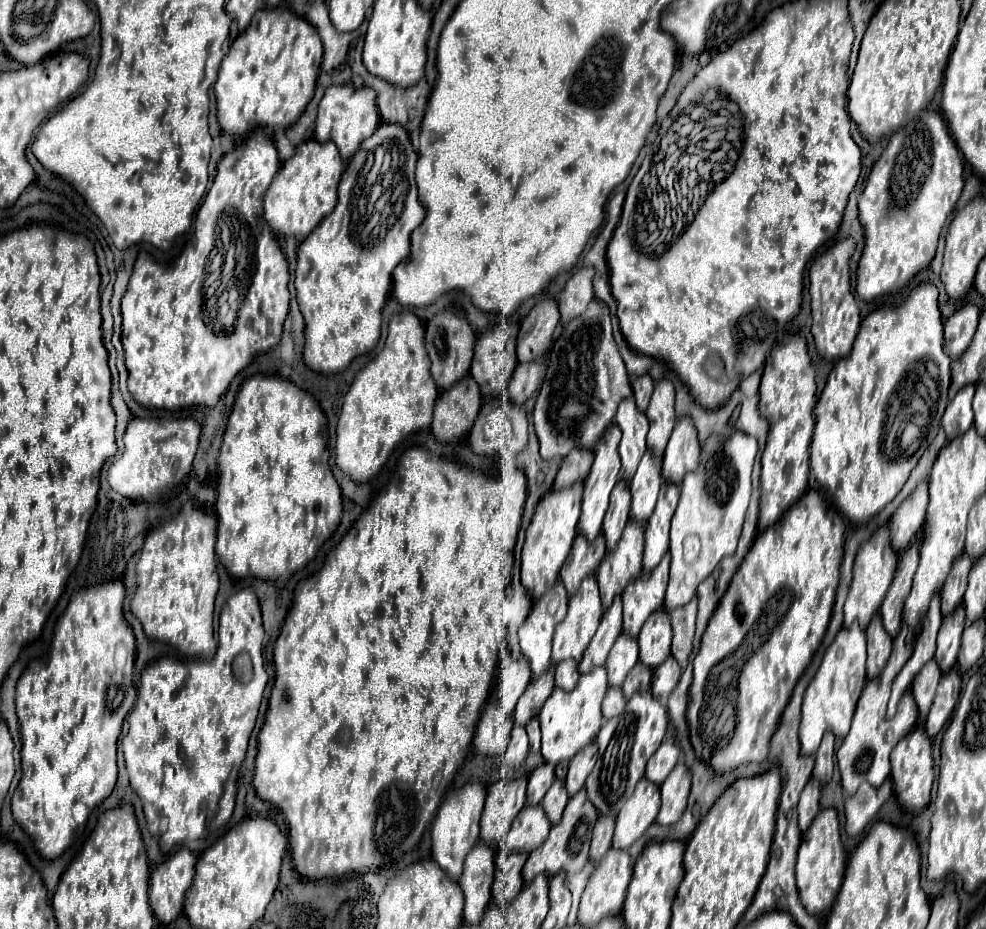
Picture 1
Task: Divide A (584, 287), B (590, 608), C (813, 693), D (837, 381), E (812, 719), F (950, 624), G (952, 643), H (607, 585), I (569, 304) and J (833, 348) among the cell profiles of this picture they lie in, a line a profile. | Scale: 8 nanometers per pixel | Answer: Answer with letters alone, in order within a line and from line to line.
A I
B
C E
D
F G
H
J

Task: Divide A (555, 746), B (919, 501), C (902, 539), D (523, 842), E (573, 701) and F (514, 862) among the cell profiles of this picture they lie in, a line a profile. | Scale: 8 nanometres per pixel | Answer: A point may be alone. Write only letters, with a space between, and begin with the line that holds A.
A E
B C
D
F

